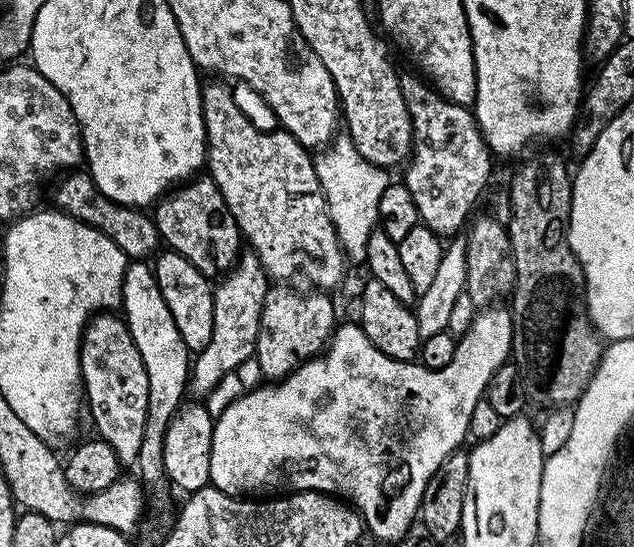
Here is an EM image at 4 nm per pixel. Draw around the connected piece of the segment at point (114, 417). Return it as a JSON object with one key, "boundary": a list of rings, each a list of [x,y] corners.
{"boundary":[[[101,312],[88,321],[84,328],[84,341],[80,343],[80,376],[86,410],[92,413],[92,422],[96,425],[95,433],[114,448],[114,456],[118,456],[121,467],[135,467],[142,448],[142,432],[146,428],[146,400],[150,397],[150,384],[146,380],[146,364],[142,364],[142,356],[138,356],[138,348],[123,317]]]}

